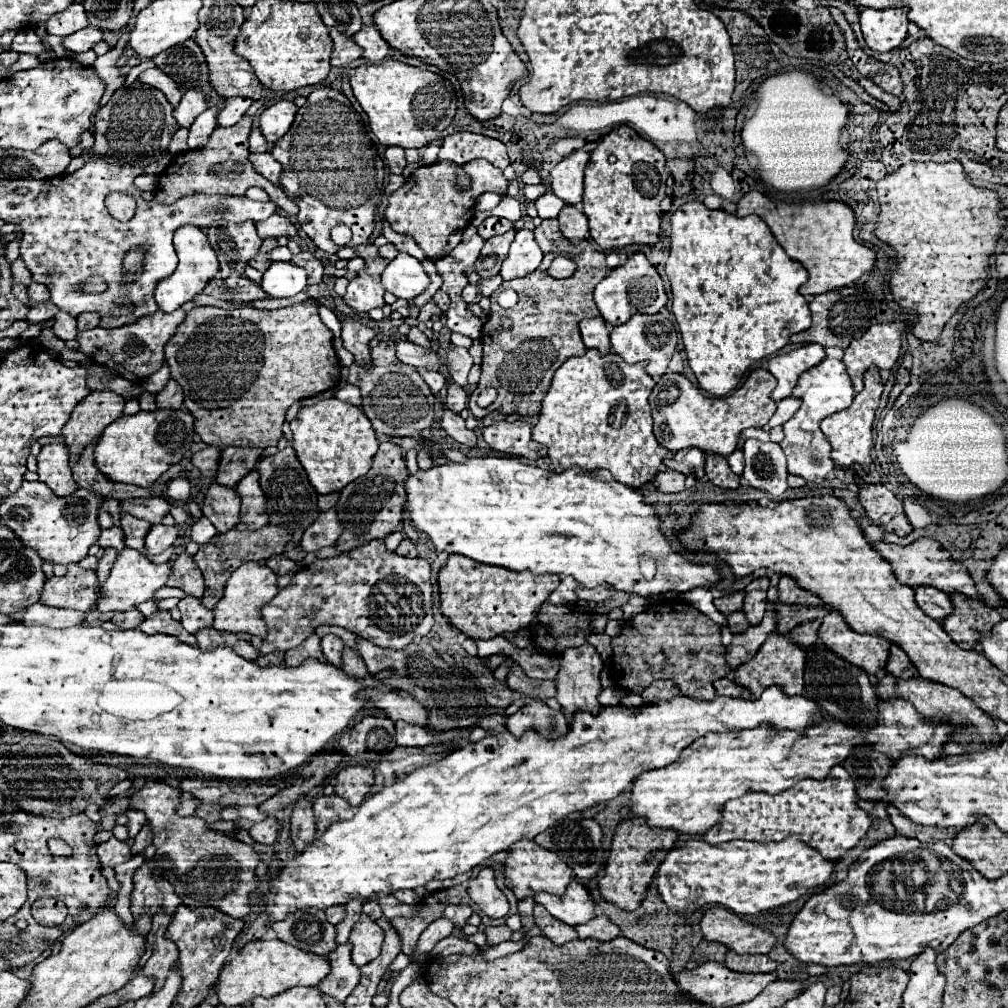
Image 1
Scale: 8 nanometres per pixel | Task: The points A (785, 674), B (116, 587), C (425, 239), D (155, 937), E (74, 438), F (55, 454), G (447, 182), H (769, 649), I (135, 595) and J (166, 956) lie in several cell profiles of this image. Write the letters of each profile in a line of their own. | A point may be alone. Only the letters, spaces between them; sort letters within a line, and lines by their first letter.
A H
B I
C G
D J
E
F

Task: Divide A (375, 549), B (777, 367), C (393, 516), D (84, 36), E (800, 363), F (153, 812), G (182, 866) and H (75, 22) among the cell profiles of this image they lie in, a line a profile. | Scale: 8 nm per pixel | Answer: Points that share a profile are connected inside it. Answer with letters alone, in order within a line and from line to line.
A
B E
C
D
F G
H

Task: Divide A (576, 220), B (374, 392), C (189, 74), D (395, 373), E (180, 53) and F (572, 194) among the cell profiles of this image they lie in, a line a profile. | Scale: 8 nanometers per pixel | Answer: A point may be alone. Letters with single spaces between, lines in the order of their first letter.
A
B D
C E
F

